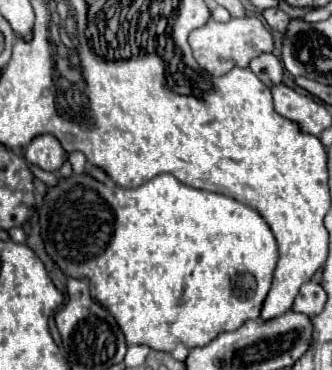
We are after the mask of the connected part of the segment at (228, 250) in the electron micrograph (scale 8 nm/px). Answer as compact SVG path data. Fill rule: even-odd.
M72 173L70 177L60 177L56 185L46 189L44 201L38 207L38 225L40 225L40 235L42 235L42 241L44 241L44 247L46 247L46 253L50 255L50 259L62 269L62 273L66 277L74 277L74 279L86 277L90 281L92 299L98 301L104 309L108 309L108 313L112 313L112 317L120 325L128 345L148 345L156 351L174 351L174 347L178 343L184 343L188 347L208 345L220 333L234 331L240 325L244 325L246 321L258 319L260 317L260 305L264 303L264 297L268 295L268 289L272 285L274 259L276 259L276 239L274 239L268 223L260 217L260 213L256 213L252 207L248 207L248 205L244 205L232 197L188 187L188 185L180 183L174 175L166 175L166 173L158 175L158 177L150 179L148 183L140 185L136 189L106 185L106 183L96 181L94 177L90 177L86 173L80 173L80 175ZM232 275L242 275L236 287L232 283Z

